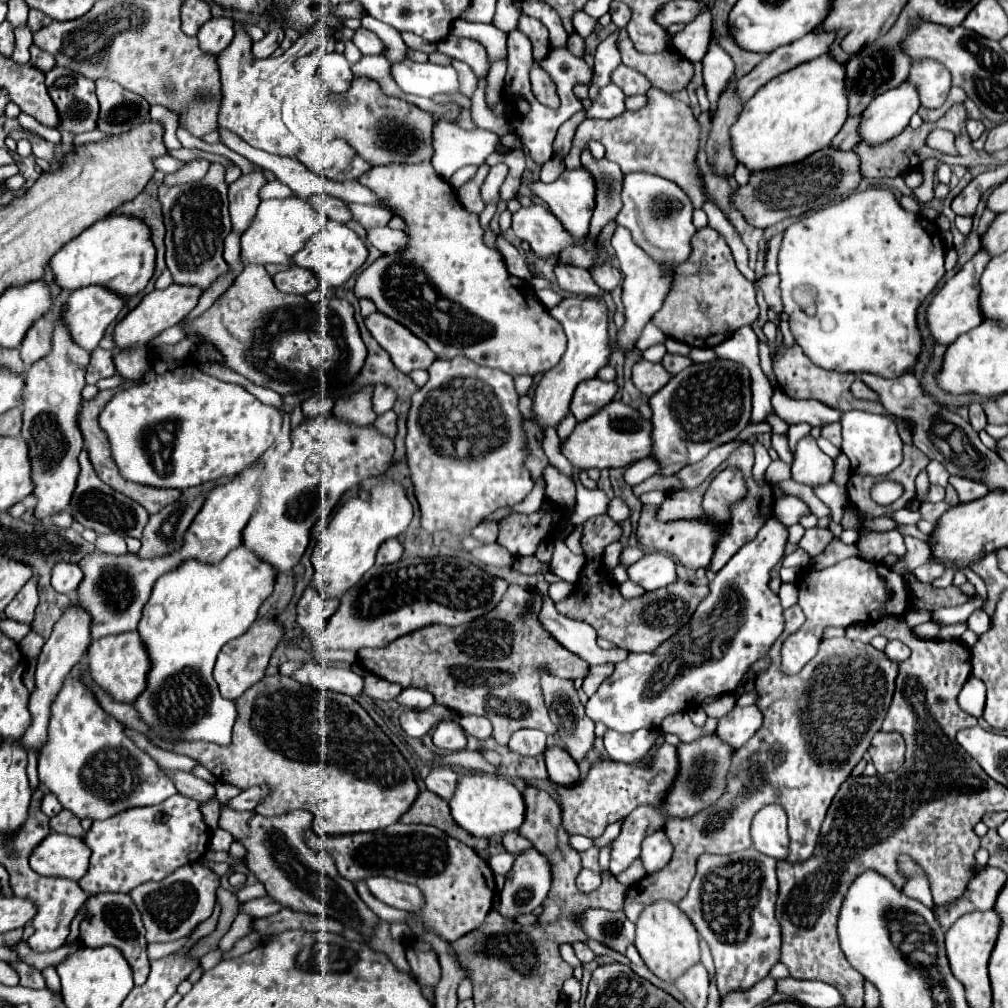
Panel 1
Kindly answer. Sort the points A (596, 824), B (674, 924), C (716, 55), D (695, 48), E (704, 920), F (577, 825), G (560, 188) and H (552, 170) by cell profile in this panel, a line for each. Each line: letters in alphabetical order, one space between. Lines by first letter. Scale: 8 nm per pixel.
A F
B
C
D
E
G
H

